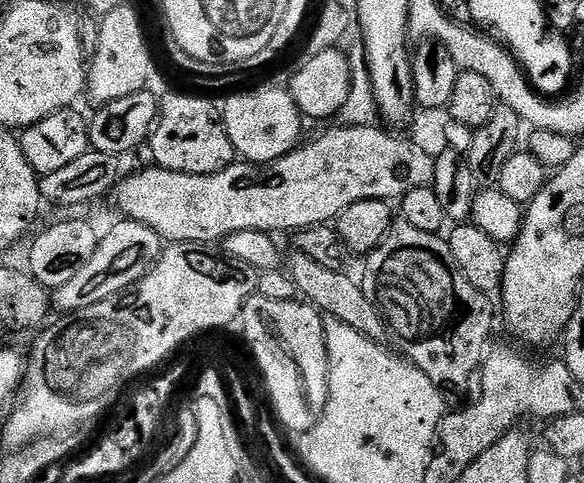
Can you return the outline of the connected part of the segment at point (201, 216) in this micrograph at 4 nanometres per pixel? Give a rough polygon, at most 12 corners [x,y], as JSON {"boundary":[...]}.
{"boundary":[[378,125],[218,175],[149,165],[121,215],[175,243],[306,231],[434,182]]}

